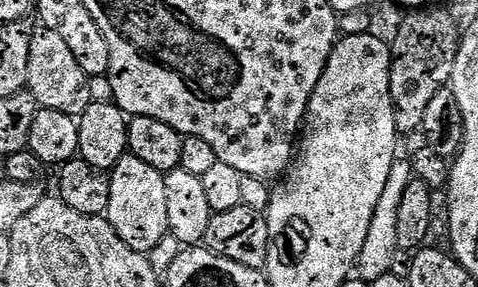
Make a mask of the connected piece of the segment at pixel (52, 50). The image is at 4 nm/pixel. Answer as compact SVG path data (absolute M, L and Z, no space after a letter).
M38 28L30 34L26 84L29 94L37 100L41 109L64 112L71 120L81 118L92 106L89 82L84 68L76 64L76 56L72 56L68 44L59 34L45 28Z

